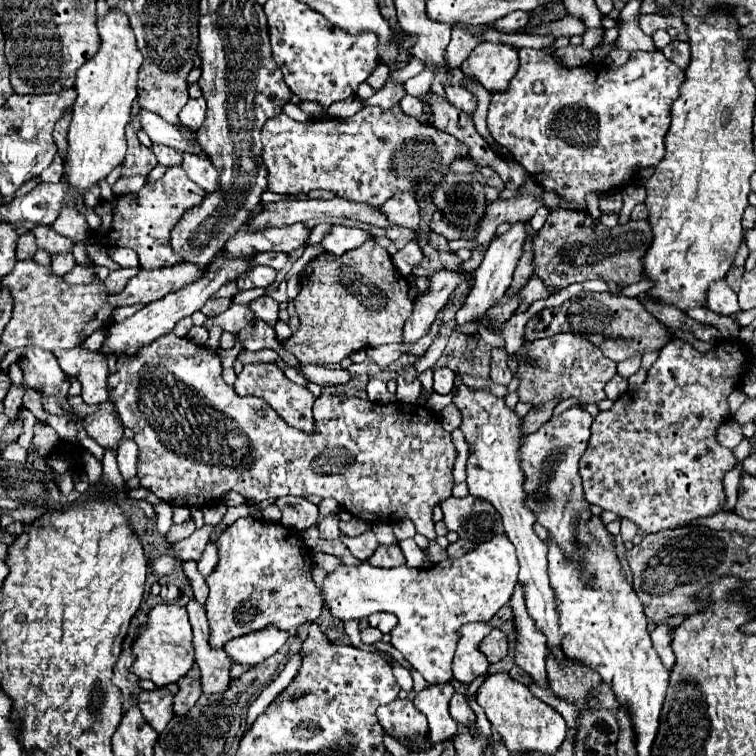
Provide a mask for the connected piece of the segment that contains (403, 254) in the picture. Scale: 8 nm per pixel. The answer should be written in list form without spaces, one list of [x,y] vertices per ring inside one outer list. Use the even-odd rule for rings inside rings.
[[[416,242],[406,244],[404,250],[400,250],[400,252],[396,252],[396,254],[392,256],[392,262],[394,262],[396,270],[398,270],[402,276],[408,276],[408,274],[412,272],[412,268],[414,268],[420,260],[422,260],[422,252],[420,252],[420,248],[418,248]]]

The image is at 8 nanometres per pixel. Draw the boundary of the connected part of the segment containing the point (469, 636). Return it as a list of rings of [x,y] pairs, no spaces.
[[[466,624],[462,628],[460,644],[454,654],[454,680],[462,684],[470,684],[488,670],[488,660],[480,656],[476,644],[480,644],[480,640],[490,630],[492,630],[490,624]]]

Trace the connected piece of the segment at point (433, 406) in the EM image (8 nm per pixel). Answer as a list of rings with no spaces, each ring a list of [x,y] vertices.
[[[454,388],[450,394],[445,396],[438,395],[434,392],[435,395],[432,395],[427,402],[427,407],[432,410],[435,414],[439,414],[446,406],[452,403],[454,398]]]

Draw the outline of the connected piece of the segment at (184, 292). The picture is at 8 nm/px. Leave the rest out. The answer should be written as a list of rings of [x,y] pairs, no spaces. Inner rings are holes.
[[[224,256],[216,258],[214,262],[210,262],[210,272],[208,276],[204,276],[204,280],[198,280],[196,284],[190,284],[188,288],[182,288],[180,292],[172,292],[172,296],[166,296],[164,300],[156,300],[148,306],[144,306],[140,312],[136,312],[134,316],[122,320],[122,322],[116,322],[112,324],[108,330],[106,330],[106,340],[100,348],[100,352],[104,356],[108,354],[116,354],[116,356],[136,356],[136,352],[142,348],[142,346],[148,346],[150,342],[158,340],[160,336],[166,336],[168,332],[174,330],[176,322],[186,318],[186,316],[192,316],[194,312],[198,312],[204,302],[216,294],[216,290],[220,286],[224,286],[226,282],[232,282],[236,280],[244,270],[248,270],[248,260],[250,258],[244,258],[244,260],[224,260]]]

